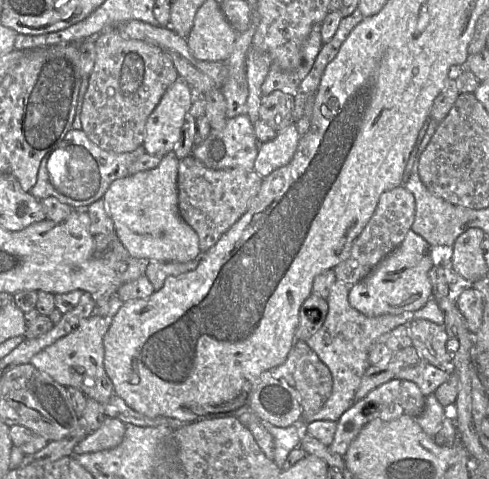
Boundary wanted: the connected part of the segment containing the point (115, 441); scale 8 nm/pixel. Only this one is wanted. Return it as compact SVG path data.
M106 417L98 430L88 434L74 447L73 455L115 448L123 441L125 430L126 425L121 420Z

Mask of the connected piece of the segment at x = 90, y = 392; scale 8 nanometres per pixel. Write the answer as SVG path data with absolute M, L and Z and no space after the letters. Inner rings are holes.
M92 315L82 320L68 335L34 355L30 363L64 387L77 388L88 398L106 404L115 396L113 383L104 369L104 336L112 318Z

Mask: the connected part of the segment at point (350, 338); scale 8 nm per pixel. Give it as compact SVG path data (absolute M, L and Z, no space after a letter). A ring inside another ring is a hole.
M336 280L327 297L328 313L322 327L306 343L315 351L320 360L332 374L332 390L324 405L309 418L302 419L308 424L317 420L338 421L341 415L355 402L355 393L362 376L369 366L368 353L371 345L381 335L401 325L407 325L410 316L406 314L384 314L369 317L355 308L348 301L350 286Z

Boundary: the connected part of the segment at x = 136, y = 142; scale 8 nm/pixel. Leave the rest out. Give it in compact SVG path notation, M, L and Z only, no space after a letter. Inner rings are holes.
M106 28L95 36L96 60L89 77L81 110L82 130L101 149L116 154L132 152L143 145L149 115L167 89L180 77L171 58L160 48L123 36L117 28Z

